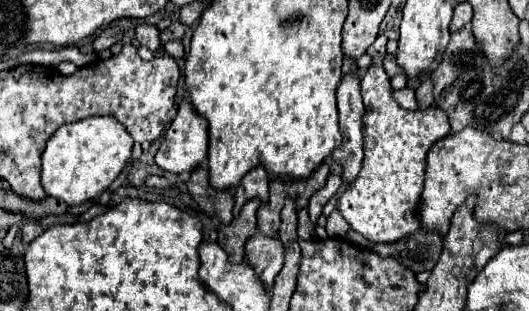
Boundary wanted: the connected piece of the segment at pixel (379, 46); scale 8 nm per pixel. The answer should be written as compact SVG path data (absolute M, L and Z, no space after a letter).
M379 34L377 40L367 48L367 54L373 56L373 58L383 58L387 52L385 52L385 44L387 44L387 36Z

